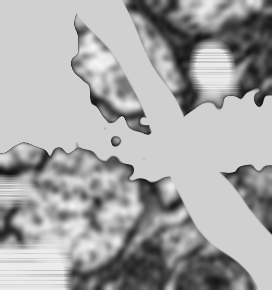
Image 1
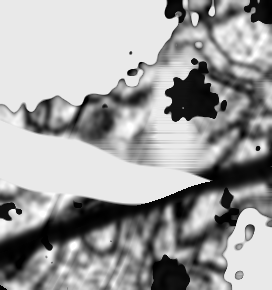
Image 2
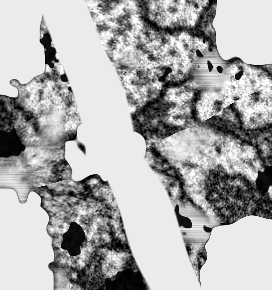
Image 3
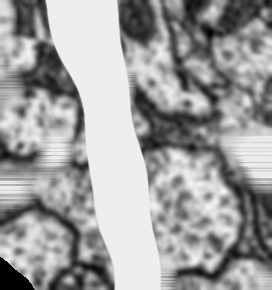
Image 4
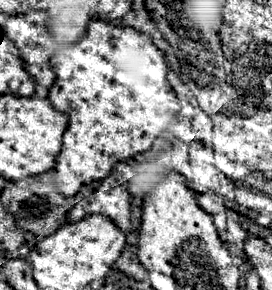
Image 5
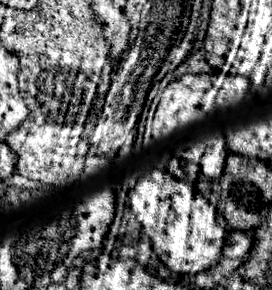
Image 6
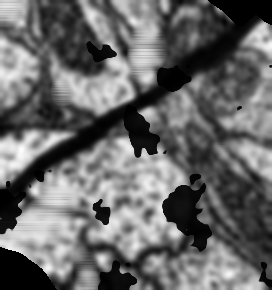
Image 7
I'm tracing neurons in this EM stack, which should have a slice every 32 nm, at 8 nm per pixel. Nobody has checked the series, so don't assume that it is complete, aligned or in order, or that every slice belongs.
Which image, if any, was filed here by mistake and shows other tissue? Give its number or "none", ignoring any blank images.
2

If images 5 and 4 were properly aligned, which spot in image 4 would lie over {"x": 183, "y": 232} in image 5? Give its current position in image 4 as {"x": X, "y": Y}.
{"x": 146, "y": 41}

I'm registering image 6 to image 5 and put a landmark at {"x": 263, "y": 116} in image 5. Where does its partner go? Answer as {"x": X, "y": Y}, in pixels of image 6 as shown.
{"x": 37, "y": 124}

